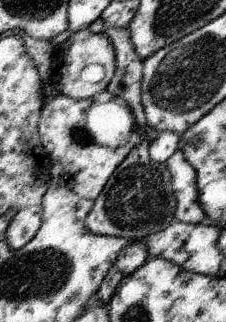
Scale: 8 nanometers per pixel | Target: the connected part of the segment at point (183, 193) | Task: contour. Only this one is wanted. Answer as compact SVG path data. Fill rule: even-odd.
M179 151L168 161L168 170L172 176L172 190L176 196L176 219L183 223L197 225L206 214L200 206L199 183L196 170L187 160L185 153Z

